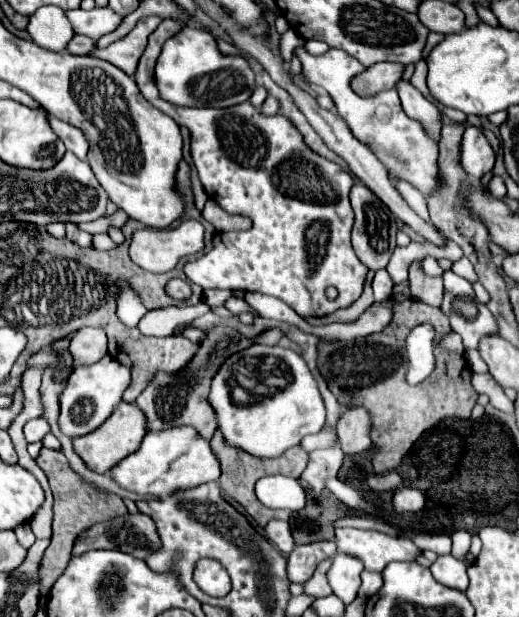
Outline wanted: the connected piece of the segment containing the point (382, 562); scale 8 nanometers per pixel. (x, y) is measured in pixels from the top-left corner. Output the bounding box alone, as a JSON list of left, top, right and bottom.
[335,527,421,573]

